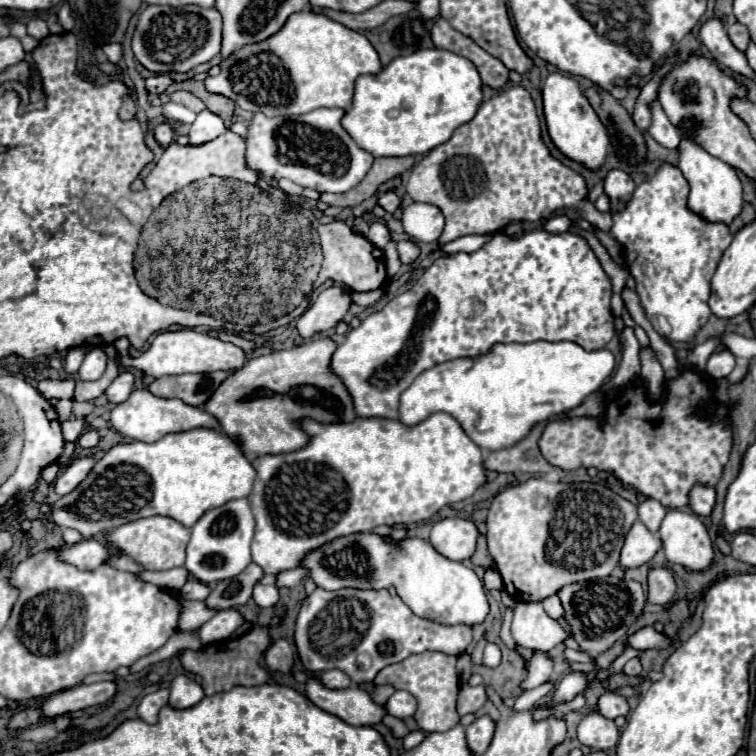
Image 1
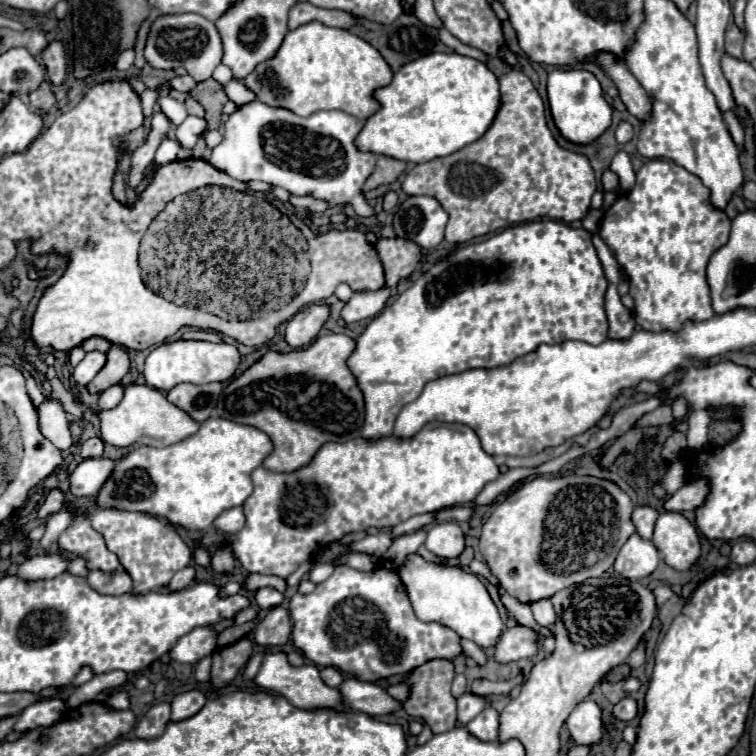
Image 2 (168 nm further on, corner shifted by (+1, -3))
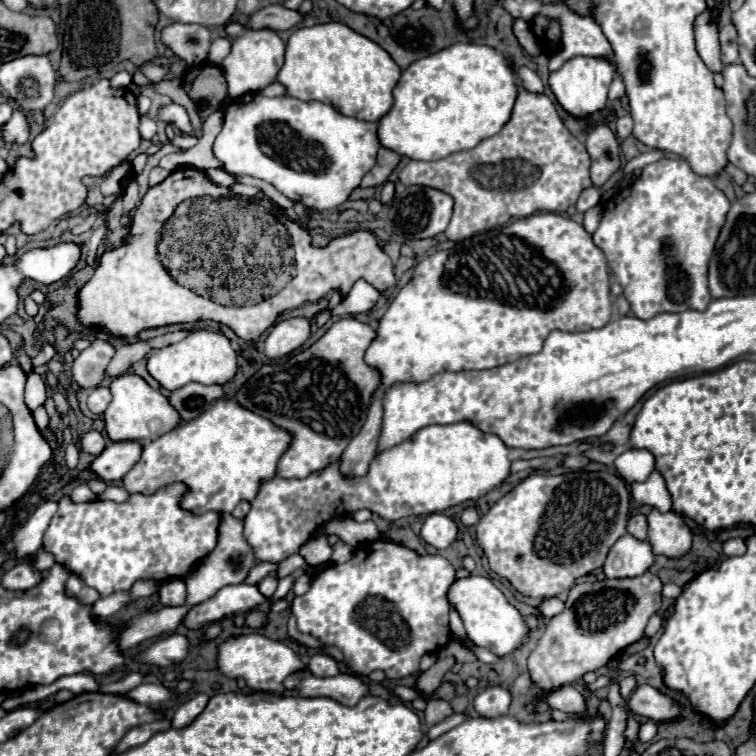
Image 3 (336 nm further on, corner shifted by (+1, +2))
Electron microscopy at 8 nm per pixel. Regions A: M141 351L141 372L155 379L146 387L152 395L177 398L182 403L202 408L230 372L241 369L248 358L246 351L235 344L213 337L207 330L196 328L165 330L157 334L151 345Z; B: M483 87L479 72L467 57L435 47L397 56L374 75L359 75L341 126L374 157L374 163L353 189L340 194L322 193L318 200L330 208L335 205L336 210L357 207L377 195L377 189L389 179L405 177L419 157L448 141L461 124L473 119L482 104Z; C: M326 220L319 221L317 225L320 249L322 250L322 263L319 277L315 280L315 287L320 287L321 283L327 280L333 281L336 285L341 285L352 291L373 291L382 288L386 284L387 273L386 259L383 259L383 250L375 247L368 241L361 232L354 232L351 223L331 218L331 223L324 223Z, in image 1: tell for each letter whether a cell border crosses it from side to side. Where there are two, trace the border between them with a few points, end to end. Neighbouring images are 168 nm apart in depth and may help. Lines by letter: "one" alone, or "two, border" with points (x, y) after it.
A: two, border (229, 372), (217, 369), (209, 372), (165, 374), (154, 378)
B: two, border (418, 157), (415, 155), (405, 155), (379, 156), (374, 158)
C: one

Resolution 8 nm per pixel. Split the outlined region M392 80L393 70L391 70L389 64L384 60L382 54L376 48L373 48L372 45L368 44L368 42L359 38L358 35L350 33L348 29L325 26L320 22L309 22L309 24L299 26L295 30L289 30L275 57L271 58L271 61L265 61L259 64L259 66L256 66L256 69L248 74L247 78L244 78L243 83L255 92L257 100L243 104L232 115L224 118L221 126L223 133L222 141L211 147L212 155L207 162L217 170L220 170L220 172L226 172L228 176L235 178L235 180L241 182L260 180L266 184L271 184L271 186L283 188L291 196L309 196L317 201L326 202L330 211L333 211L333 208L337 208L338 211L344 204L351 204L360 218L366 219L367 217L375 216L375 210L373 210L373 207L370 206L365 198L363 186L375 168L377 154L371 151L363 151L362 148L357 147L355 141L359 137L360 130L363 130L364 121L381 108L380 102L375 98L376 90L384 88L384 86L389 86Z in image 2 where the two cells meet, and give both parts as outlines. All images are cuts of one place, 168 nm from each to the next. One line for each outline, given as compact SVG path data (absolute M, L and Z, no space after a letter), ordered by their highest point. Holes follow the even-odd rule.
M309 22L289 30L271 61L265 61L244 78L257 100L269 106L288 108L296 115L314 114L317 110L342 110L366 121L380 110L376 90L389 86L393 70L373 48L348 29Z
M260 100L243 104L237 109L232 115L224 118L221 126L223 138L211 147L212 155L207 161L209 165L241 182L260 180L283 188L291 196L309 196L326 202L330 211L333 211L333 208L338 211L344 204L351 204L360 218L366 219L376 215L365 198L363 186L375 168L377 154L363 151L355 143L360 130L363 130L363 120L342 110L317 110L314 114L296 115L288 108L269 106Z

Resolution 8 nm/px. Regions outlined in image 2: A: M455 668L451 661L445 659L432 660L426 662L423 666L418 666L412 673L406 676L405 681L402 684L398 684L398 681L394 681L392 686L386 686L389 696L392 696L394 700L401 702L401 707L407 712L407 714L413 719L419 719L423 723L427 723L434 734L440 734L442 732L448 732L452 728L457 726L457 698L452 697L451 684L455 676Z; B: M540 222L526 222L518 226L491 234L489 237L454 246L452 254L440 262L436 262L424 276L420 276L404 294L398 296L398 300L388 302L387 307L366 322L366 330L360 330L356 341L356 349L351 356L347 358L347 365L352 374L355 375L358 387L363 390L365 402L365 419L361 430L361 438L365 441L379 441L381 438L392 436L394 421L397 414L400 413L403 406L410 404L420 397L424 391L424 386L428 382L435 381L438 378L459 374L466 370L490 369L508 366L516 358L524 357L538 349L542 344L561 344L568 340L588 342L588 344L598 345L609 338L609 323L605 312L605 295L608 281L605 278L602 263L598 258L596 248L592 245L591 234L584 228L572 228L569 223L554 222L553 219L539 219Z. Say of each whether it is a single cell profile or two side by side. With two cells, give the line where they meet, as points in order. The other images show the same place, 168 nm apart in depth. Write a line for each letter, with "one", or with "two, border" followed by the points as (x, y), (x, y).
A: two, border (405, 680), (410, 686), (410, 690), (403, 703)
B: one

